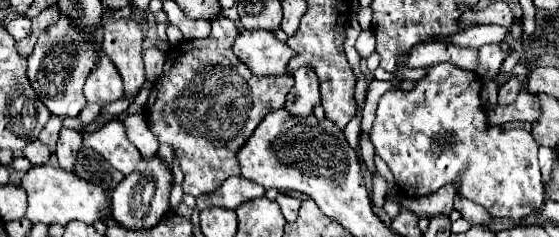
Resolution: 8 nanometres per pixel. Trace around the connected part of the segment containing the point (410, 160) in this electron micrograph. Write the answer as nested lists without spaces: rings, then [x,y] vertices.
[[[447,62],[431,66],[427,74],[417,80],[413,90],[391,90],[379,100],[377,118],[371,128],[371,142],[375,146],[375,154],[387,162],[395,176],[395,184],[405,196],[427,196],[445,184],[458,182],[457,193],[483,206],[489,216],[521,220],[539,212],[543,206],[543,182],[537,164],[539,144],[527,130],[503,130],[501,126],[489,126],[487,114],[481,106],[481,86],[483,84],[475,72],[461,70]]]

